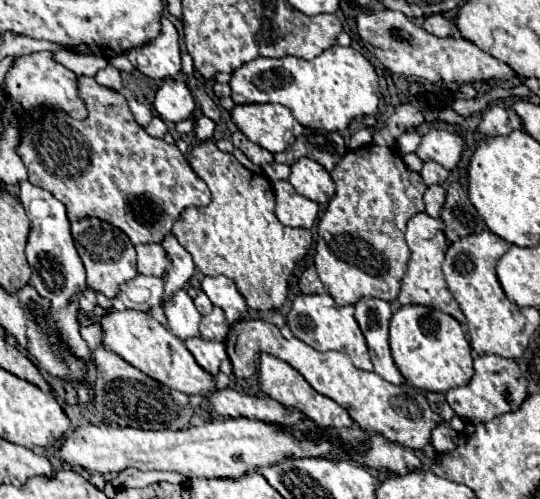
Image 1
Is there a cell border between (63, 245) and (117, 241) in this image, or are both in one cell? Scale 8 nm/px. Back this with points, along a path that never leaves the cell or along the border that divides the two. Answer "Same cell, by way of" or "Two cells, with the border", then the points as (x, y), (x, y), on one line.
Two cells, with the border (71, 221), (71, 235), (86, 269), (87, 288)

